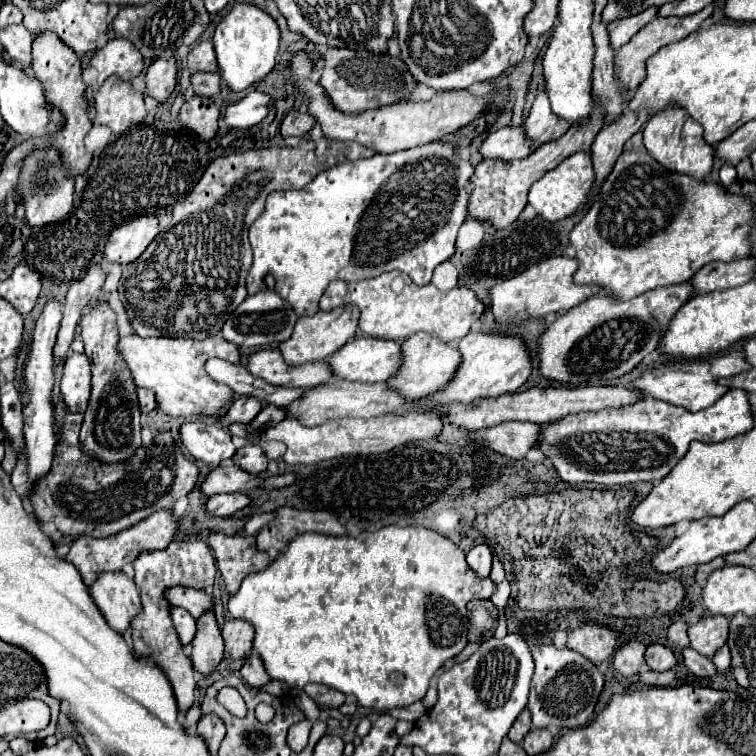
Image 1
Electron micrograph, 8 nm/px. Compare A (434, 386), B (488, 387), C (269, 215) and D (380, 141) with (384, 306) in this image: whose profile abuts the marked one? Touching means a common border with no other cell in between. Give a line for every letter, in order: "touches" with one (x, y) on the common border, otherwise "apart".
A: touches (430, 334)
B: touches (466, 334)
C: touches (370, 278)
D: apart

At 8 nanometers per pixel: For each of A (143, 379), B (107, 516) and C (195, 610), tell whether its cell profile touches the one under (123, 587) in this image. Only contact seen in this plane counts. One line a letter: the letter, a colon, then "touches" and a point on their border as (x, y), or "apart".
A: apart
B: apart
C: apart

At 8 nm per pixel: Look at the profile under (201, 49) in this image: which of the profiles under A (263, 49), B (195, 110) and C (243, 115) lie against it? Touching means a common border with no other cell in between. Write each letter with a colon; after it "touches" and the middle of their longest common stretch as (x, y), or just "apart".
A: touches (215, 53)
B: apart
C: apart

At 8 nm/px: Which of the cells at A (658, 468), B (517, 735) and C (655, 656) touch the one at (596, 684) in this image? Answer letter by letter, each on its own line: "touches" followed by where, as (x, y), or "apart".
A: apart
B: touches (530, 716)
C: apart

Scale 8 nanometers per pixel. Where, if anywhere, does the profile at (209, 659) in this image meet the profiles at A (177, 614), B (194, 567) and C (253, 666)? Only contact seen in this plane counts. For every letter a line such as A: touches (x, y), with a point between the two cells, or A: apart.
A: touches (195, 633)
B: touches (191, 662)
C: apart

